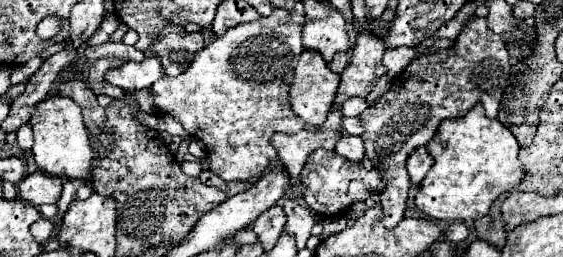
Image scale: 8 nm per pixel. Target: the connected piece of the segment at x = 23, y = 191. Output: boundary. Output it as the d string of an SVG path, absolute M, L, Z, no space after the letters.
M37 170L19 184L19 196L33 206L55 204L61 196L61 178Z

